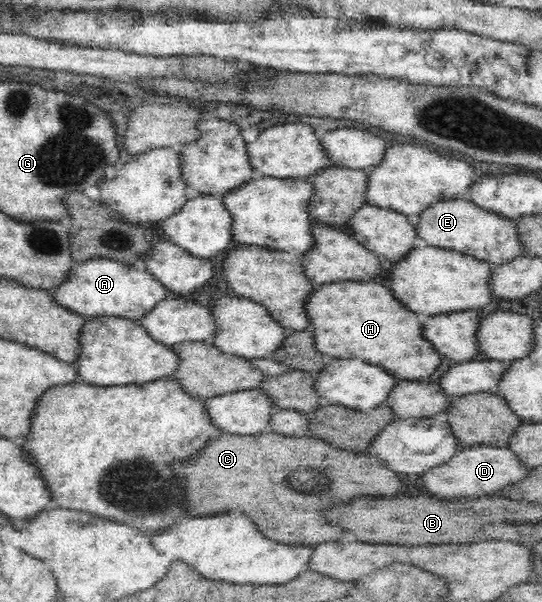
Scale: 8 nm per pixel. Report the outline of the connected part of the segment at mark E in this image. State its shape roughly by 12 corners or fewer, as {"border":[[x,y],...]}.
{"border":[[436,202],[416,234],[495,267],[523,253],[514,221]]}

